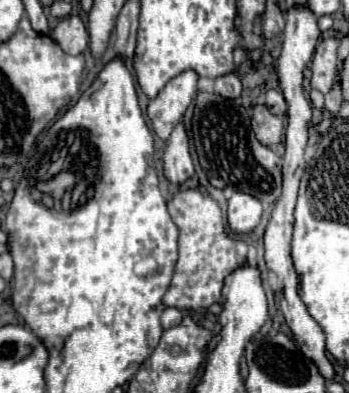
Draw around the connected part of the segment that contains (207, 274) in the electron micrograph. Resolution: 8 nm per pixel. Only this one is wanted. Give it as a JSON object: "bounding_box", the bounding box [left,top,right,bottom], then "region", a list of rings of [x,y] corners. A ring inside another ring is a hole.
{"bounding_box":[163,190,247,310],"region":[[[199,190],[179,192],[169,202],[169,214],[179,228],[179,260],[175,264],[175,274],[173,274],[171,286],[163,296],[163,304],[179,308],[179,310],[199,310],[199,308],[209,308],[215,302],[221,304],[221,286],[225,284],[225,278],[233,270],[237,270],[237,266],[241,266],[241,262],[247,262],[247,244],[243,240],[237,240],[237,238],[225,234],[221,208],[217,206],[217,202],[213,198],[209,198],[207,194],[201,194]]]}

